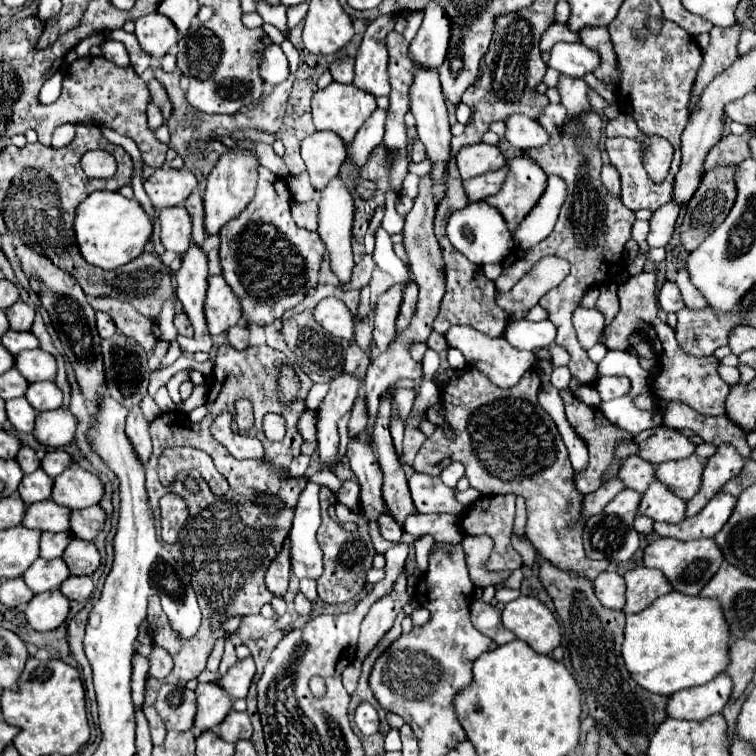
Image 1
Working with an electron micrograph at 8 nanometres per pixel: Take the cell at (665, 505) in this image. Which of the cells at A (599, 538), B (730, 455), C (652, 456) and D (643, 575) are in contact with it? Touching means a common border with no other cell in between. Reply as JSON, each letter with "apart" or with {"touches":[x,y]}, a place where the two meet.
{"A":{"touches":[639,502]},"B":{"touches":[685,509]},"C":"apart","D":"apart"}

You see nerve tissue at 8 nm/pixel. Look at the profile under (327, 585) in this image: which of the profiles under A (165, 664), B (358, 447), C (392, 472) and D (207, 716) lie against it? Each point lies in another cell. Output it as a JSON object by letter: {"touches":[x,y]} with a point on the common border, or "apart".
{"A":"apart","B":{"touches":[370,534]},"C":"apart","D":"apart"}

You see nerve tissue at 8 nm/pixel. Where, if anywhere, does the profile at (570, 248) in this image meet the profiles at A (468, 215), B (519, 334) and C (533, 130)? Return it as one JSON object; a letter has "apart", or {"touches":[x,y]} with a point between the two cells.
{"A":{"touches":[507,254]},"B":{"touches":[555,329]},"C":{"touches":[548,139]}}

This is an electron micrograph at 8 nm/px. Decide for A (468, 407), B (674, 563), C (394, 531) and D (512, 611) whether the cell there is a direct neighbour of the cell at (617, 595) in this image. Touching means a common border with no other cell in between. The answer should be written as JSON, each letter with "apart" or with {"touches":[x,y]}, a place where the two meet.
{"A":{"touches":[601,572]},"B":"apart","C":"apart","D":"apart"}

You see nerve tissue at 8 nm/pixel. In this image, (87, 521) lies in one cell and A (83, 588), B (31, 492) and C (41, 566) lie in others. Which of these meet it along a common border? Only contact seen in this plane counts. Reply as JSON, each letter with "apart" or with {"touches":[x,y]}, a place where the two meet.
{"A":"apart","B":"apart","C":"apart"}

